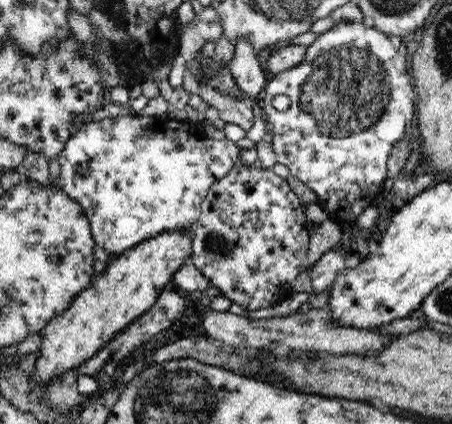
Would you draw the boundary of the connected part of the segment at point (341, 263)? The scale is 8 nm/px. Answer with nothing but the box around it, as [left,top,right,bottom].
[310,249,347,293]

